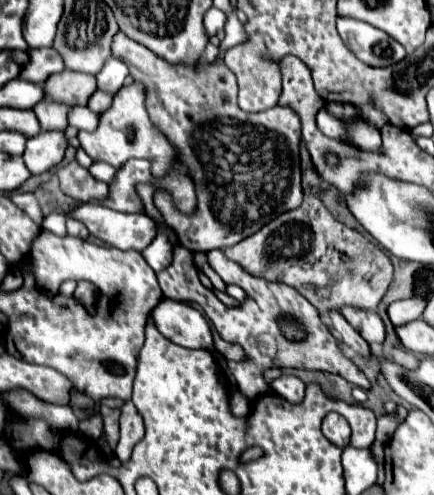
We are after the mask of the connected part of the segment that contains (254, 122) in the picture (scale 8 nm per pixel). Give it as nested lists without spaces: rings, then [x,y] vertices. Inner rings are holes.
[[[118,31],[118,33],[114,35],[114,41],[112,41],[112,57],[120,59],[120,61],[128,67],[130,77],[132,77],[136,83],[144,85],[144,89],[146,89],[146,111],[148,111],[152,123],[154,123],[156,127],[160,127],[160,131],[162,131],[162,133],[170,139],[170,143],[178,149],[178,157],[188,165],[190,175],[192,175],[192,179],[194,179],[194,183],[196,183],[198,211],[196,211],[194,215],[184,215],[184,213],[176,211],[176,207],[172,205],[172,199],[170,199],[168,193],[162,193],[162,191],[160,191],[160,193],[154,195],[154,205],[156,205],[158,211],[162,213],[164,221],[172,227],[172,231],[176,233],[178,243],[180,243],[182,247],[186,247],[186,249],[192,251],[192,253],[196,253],[196,251],[208,253],[208,251],[212,251],[212,249],[224,249],[224,247],[236,245],[236,243],[240,243],[242,239],[246,239],[246,237],[250,237],[252,233],[256,233],[256,231],[258,231],[260,227],[264,227],[266,223],[270,223],[272,219],[276,219],[278,215],[282,215],[282,213],[286,213],[286,211],[290,211],[290,209],[300,207],[300,203],[302,203],[302,187],[300,187],[300,119],[298,119],[298,115],[296,115],[292,109],[276,105],[276,107],[272,107],[272,109],[268,109],[268,111],[262,111],[262,113],[246,113],[246,111],[242,111],[242,109],[238,107],[238,103],[236,103],[238,83],[236,83],[236,77],[232,75],[232,71],[228,71],[226,65],[212,65],[212,63],[208,65],[206,61],[200,61],[200,63],[194,65],[194,67],[188,67],[188,65],[172,65],[172,63],[166,63],[164,59],[156,57],[156,55],[154,55],[150,49],[146,49],[144,45],[138,45],[136,41],[128,39],[122,31]]]

